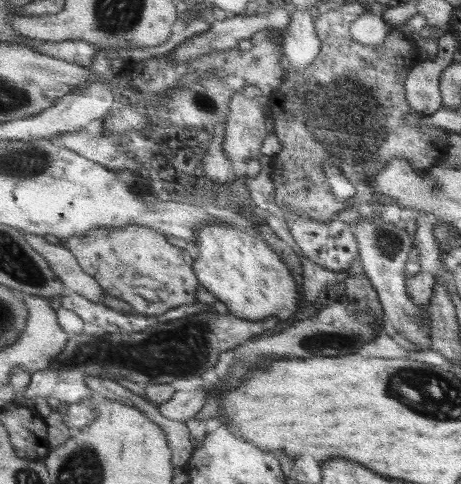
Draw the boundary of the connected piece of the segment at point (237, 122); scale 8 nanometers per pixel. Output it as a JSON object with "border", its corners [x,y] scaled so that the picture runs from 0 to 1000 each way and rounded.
{"border":[[[518,194],[503,198],[484,285],[484,312],[501,337],[531,337],[564,322],[562,308],[579,281],[570,215],[581,205],[570,194],[549,205]]]}

